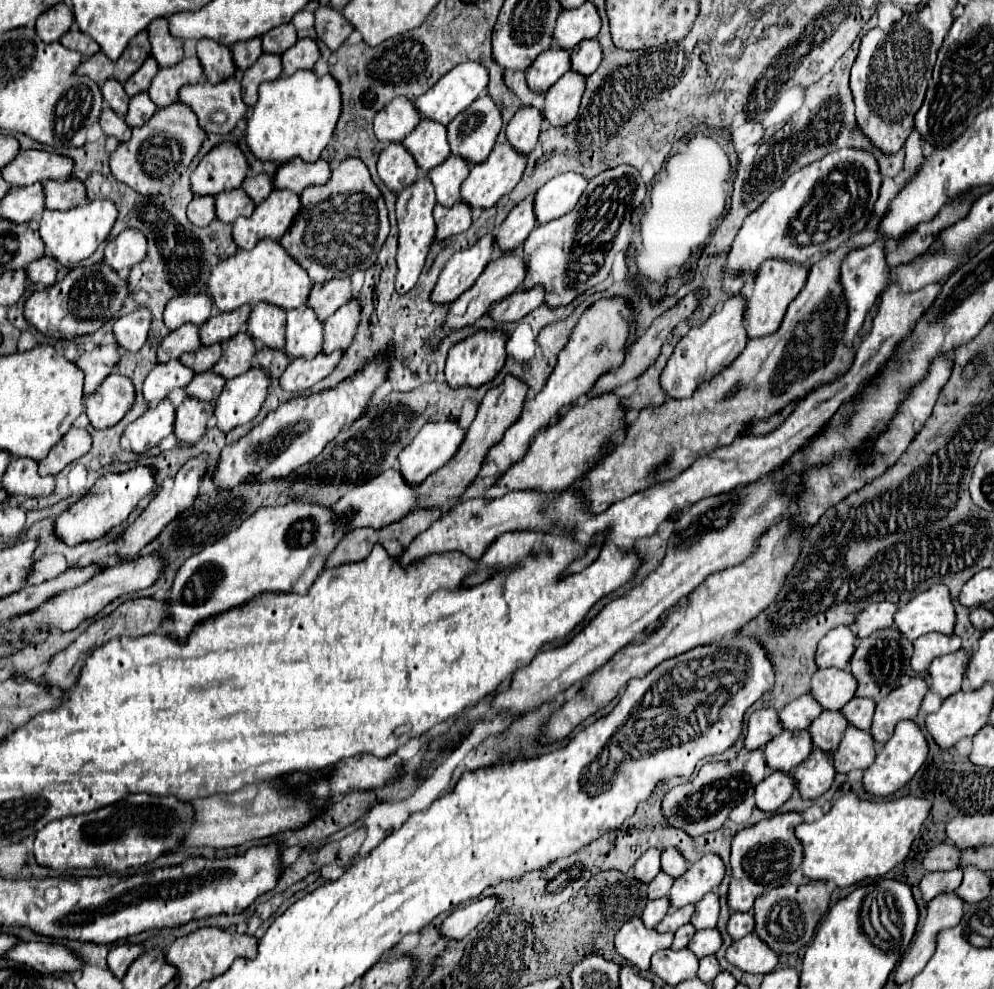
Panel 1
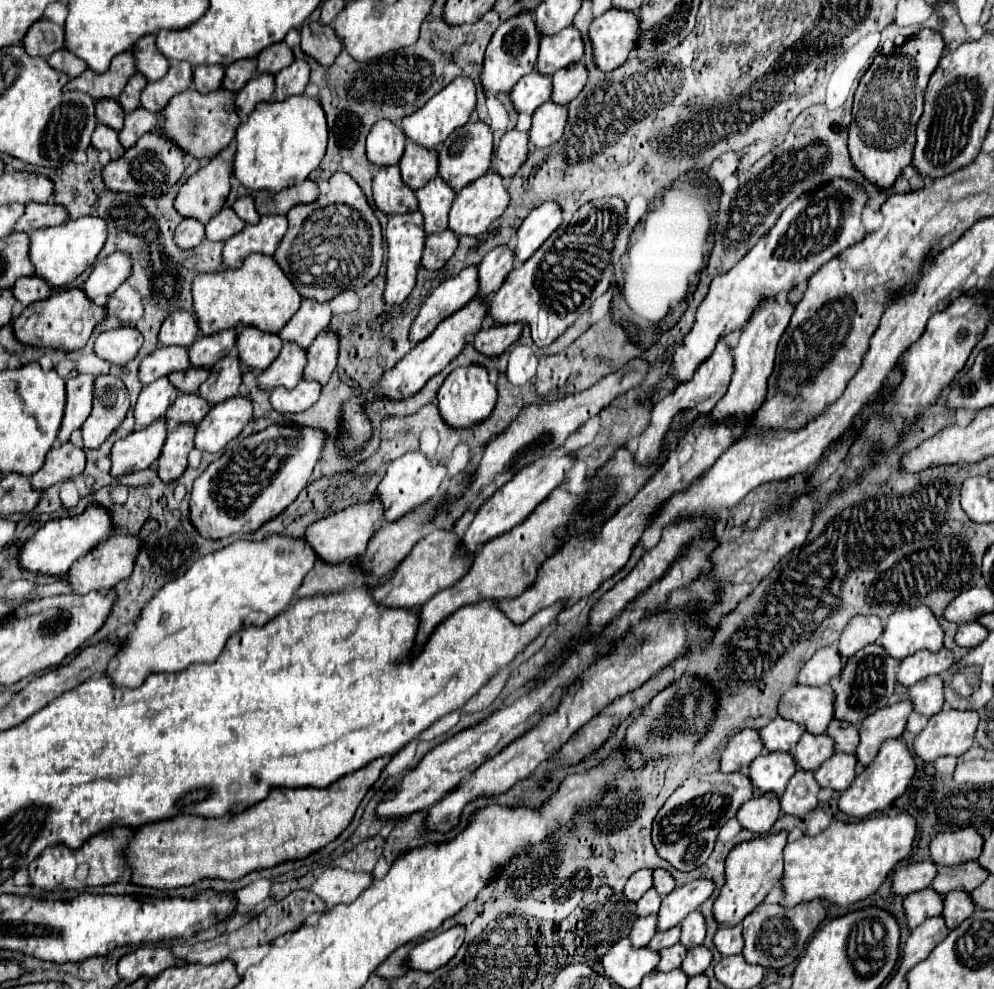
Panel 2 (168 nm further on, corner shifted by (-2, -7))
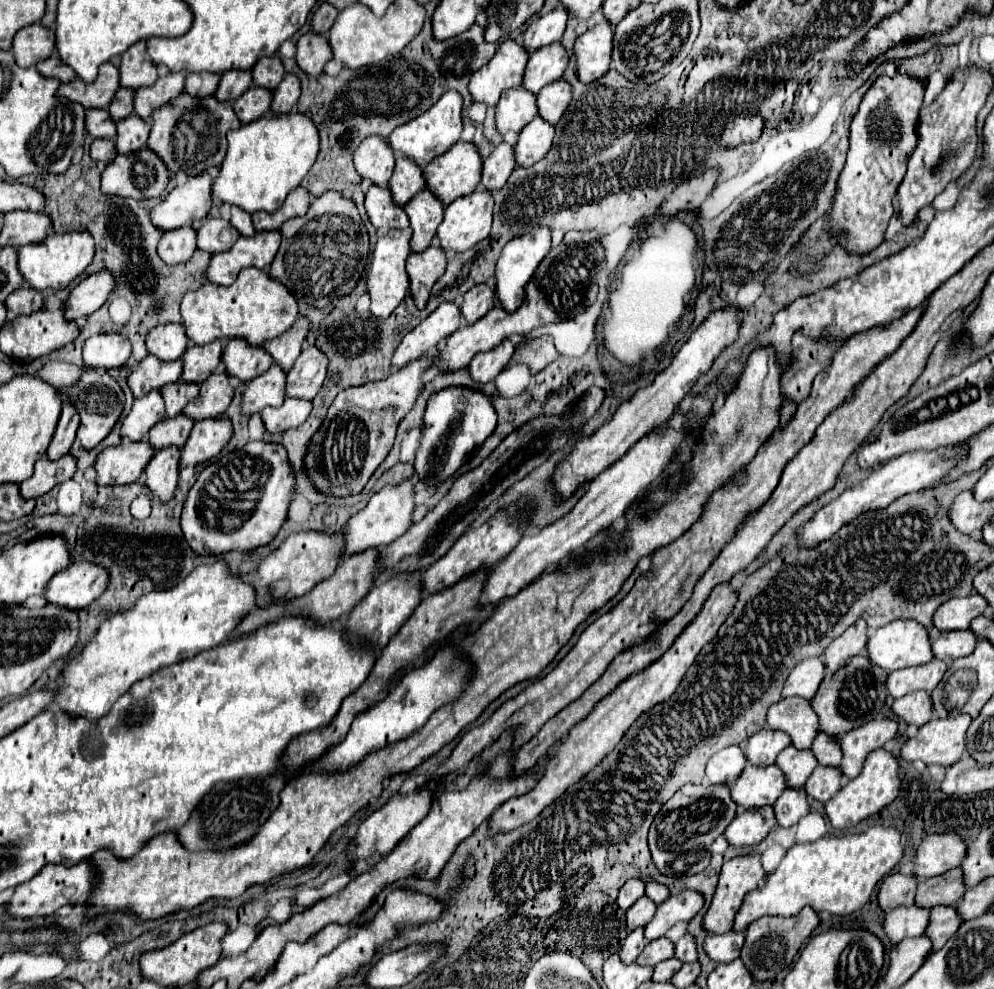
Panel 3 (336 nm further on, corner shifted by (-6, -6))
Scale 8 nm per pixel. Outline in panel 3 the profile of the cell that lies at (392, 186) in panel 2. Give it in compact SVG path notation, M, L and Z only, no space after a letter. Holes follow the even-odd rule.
M378 184L368 186L366 212L378 230L410 226L410 220L408 220L404 208L394 202L388 186L378 186Z

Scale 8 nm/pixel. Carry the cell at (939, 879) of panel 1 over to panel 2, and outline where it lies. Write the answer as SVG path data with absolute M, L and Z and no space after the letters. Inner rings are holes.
M922 889L918 893L912 893L904 897L902 909L906 915L906 923L910 929L918 927L922 921L936 917L942 913L942 897L934 893L934 889Z

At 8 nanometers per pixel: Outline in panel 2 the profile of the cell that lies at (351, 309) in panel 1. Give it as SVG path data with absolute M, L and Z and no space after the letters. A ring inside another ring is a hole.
M324 331L314 339L306 353L306 367L302 371L302 379L320 381L326 385L338 361L338 337L332 331Z

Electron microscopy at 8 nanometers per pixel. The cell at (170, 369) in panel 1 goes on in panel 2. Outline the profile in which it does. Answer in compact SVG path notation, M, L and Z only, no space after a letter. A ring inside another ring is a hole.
M160 377L158 381L146 385L140 391L140 397L134 407L136 429L144 429L156 419L164 417L166 409L176 401L176 397L178 397L178 391L170 385L166 377Z

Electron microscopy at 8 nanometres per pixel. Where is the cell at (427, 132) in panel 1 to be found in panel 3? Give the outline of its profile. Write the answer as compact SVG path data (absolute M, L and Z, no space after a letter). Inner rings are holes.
M396 156L396 168L390 180L390 190L394 200L404 206L410 198L414 198L422 188L426 188L426 180L422 176L422 168L410 160L408 156Z

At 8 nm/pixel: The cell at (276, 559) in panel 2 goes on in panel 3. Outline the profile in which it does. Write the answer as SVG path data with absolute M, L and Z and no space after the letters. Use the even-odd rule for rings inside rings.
M224 558L196 566L170 590L144 594L132 608L108 618L82 654L64 670L64 682L56 686L52 706L68 710L72 716L98 720L138 680L230 640L234 628L258 608L256 598L254 586L234 574Z

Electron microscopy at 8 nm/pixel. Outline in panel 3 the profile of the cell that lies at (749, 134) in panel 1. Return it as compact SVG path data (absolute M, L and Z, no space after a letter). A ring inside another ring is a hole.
M710 168L704 174L686 180L686 184L680 184L668 196L668 200L662 204L662 208L660 208L662 214L672 216L678 210L694 210L694 208L698 208L706 200L706 196L714 190L718 176L720 176L720 170Z

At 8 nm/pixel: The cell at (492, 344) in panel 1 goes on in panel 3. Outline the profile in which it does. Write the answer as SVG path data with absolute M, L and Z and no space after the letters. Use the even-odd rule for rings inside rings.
M448 386L430 396L422 426L424 438L416 452L414 468L426 480L444 480L452 476L464 464L466 456L470 456L470 452L474 452L474 448L494 432L496 410L490 396L484 392L464 386Z

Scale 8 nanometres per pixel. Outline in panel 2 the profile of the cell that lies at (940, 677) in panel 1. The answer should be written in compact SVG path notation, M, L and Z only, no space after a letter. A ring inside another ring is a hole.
M926 677L920 683L912 685L908 689L908 699L914 705L914 711L926 717L936 715L942 705L944 705L944 687L942 687L942 677Z

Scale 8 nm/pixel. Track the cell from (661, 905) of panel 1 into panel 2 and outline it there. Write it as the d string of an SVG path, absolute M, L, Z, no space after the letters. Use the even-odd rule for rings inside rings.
M648 915L648 917L638 919L632 925L630 941L634 947L646 947L650 943L650 939L654 937L654 933L656 933L656 915Z

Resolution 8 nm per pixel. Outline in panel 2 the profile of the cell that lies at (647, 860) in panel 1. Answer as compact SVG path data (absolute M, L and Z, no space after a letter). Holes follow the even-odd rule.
M640 869L628 879L628 883L624 887L624 895L630 901L638 901L650 887L652 887L652 871L650 869Z

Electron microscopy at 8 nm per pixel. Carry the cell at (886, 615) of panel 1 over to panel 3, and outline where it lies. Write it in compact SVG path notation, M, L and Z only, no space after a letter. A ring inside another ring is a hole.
M860 618L826 648L826 654L824 654L826 668L830 672L836 672L844 660L856 654L862 654L866 644L868 644L868 624L864 622L864 618Z

